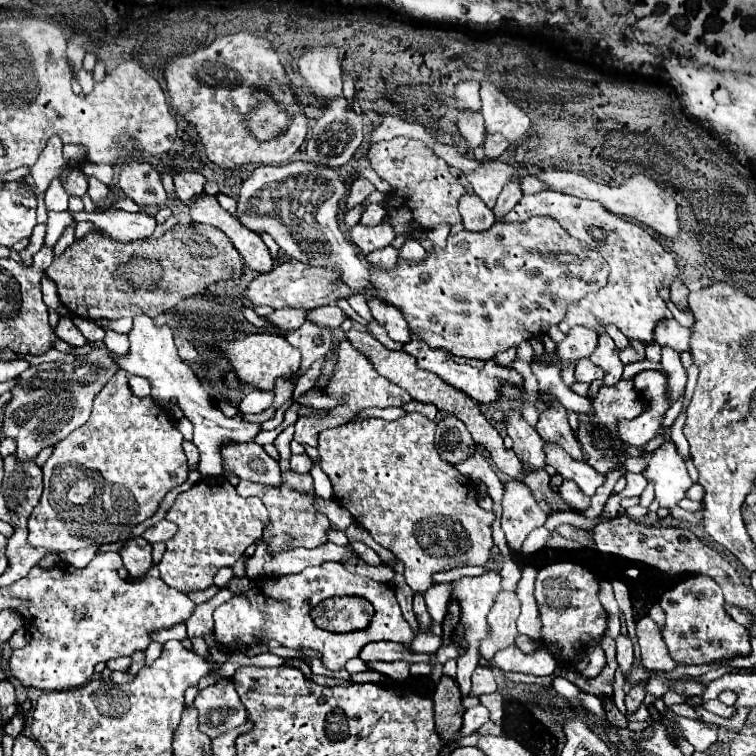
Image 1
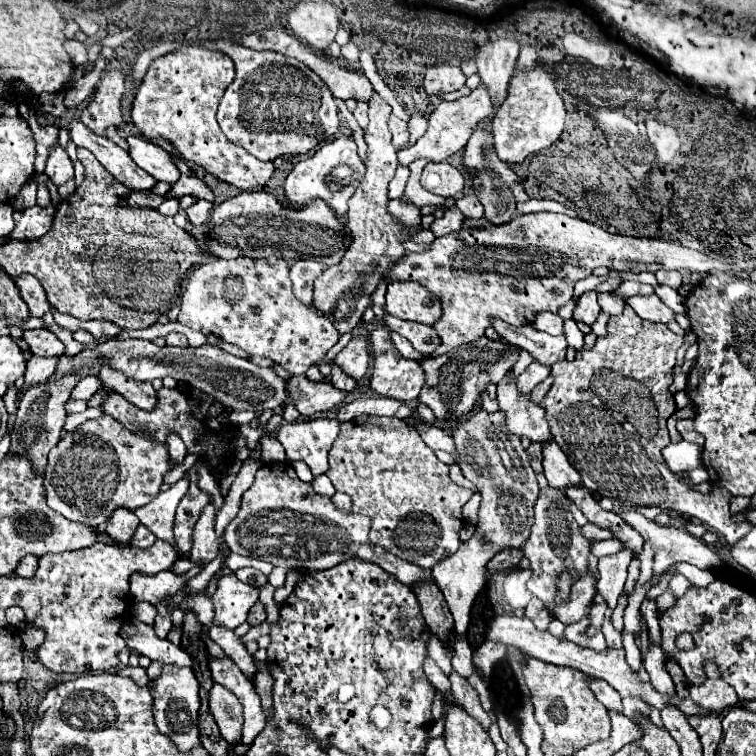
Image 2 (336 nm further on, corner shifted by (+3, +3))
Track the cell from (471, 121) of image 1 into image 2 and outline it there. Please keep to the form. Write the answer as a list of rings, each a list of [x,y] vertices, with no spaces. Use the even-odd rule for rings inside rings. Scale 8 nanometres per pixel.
[[[442,63],[442,65],[434,65],[426,71],[424,75],[424,91],[428,95],[438,95],[442,91],[456,91],[464,85],[466,77],[460,71],[460,67],[450,65],[450,63]]]

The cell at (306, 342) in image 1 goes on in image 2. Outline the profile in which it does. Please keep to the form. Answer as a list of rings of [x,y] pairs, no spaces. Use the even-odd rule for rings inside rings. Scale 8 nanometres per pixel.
[[[378,93],[372,95],[368,107],[370,125],[364,131],[364,139],[368,145],[366,177],[352,195],[348,209],[348,229],[352,233],[352,245],[346,251],[344,259],[338,265],[328,267],[314,283],[314,305],[322,309],[326,317],[332,317],[332,323],[340,333],[352,331],[362,321],[362,315],[370,307],[370,297],[382,281],[384,271],[406,255],[404,241],[422,231],[422,227],[404,227],[404,223],[396,223],[396,219],[388,215],[388,183],[392,181],[398,167],[396,149],[392,145],[392,135],[386,123],[392,107]]]

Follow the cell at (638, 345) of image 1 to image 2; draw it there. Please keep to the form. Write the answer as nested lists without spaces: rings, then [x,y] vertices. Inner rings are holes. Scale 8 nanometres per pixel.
[[[628,305],[624,313],[614,315],[608,323],[606,337],[598,337],[594,347],[576,351],[574,361],[560,361],[552,365],[554,385],[542,399],[546,409],[546,419],[552,431],[554,441],[568,455],[572,467],[580,473],[586,489],[610,497],[626,507],[660,507],[662,511],[674,509],[684,515],[696,517],[708,527],[716,529],[730,545],[744,537],[752,525],[746,521],[732,521],[728,491],[712,487],[710,493],[694,491],[686,473],[672,473],[662,457],[662,449],[670,443],[666,421],[676,411],[674,395],[670,393],[672,385],[672,367],[676,363],[676,351],[684,345],[684,335],[672,333],[666,325],[656,325],[644,321]]]

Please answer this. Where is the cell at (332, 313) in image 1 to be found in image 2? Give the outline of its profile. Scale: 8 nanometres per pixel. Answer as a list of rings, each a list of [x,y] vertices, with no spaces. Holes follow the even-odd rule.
[[[386,315],[386,325],[390,331],[396,331],[402,337],[406,337],[414,345],[414,349],[420,351],[422,355],[432,355],[432,351],[436,351],[436,347],[440,345],[440,337],[436,335],[434,327],[414,321],[404,321],[392,315]]]

